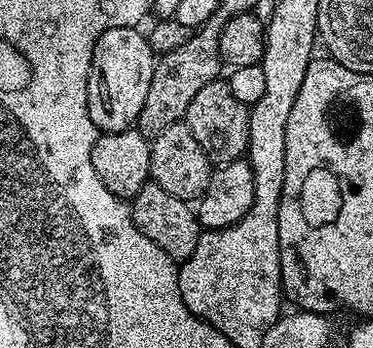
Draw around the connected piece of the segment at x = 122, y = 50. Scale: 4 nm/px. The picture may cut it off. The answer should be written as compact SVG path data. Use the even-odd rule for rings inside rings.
M135 26L110 28L97 38L93 46L93 62L89 70L87 83L87 105L89 118L93 118L93 126L100 133L126 132L138 121L141 106L145 106L145 97L149 94L149 82L153 82L153 70L157 53L149 46L146 35Z

